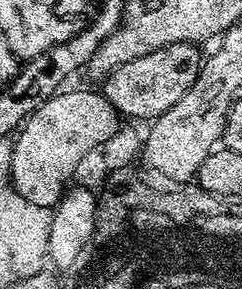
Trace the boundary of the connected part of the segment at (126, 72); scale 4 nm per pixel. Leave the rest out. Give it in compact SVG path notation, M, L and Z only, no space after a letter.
M172 42L172 46L160 46L160 50L152 50L152 54L144 54L144 58L132 58L132 62L124 62L112 74L106 77L100 91L106 103L114 107L114 111L123 117L131 116L131 121L146 120L152 122L164 110L172 110L180 98L196 82L198 72L204 59L199 45L188 42Z

